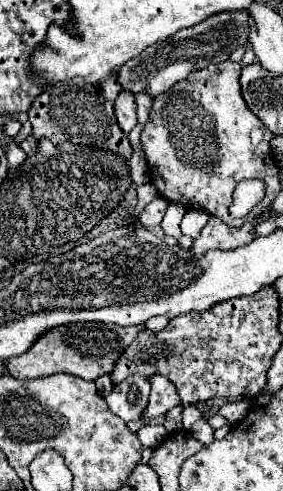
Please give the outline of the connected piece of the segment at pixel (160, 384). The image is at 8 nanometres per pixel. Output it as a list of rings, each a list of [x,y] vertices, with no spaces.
[[[152,375],[150,377],[150,387],[152,387],[150,403],[148,403],[146,411],[144,411],[144,419],[164,415],[174,405],[180,405],[180,397],[176,393],[176,387],[164,375]]]

